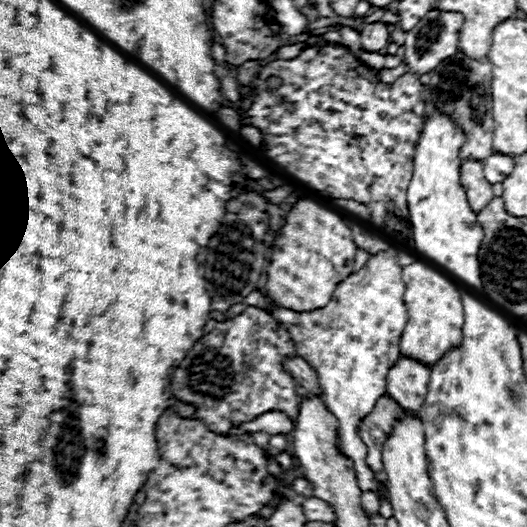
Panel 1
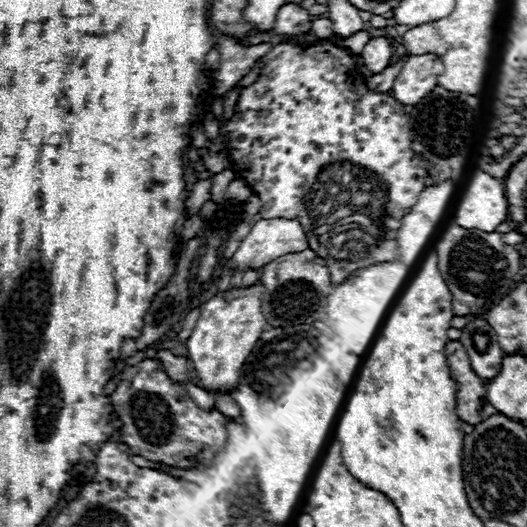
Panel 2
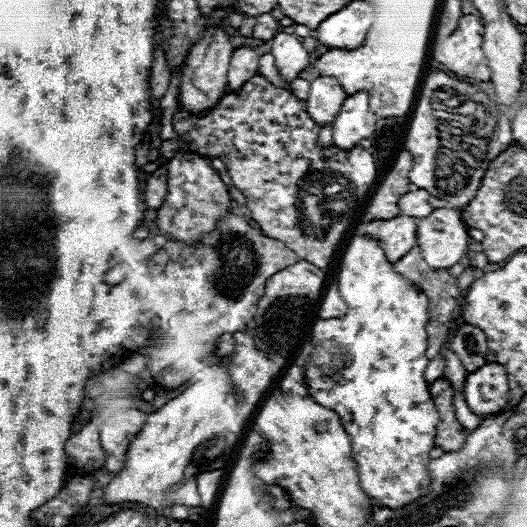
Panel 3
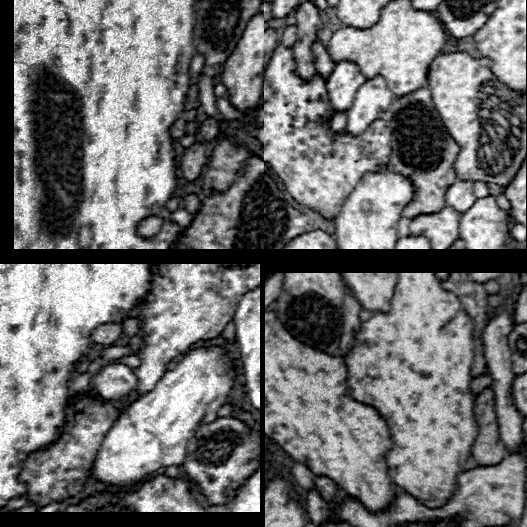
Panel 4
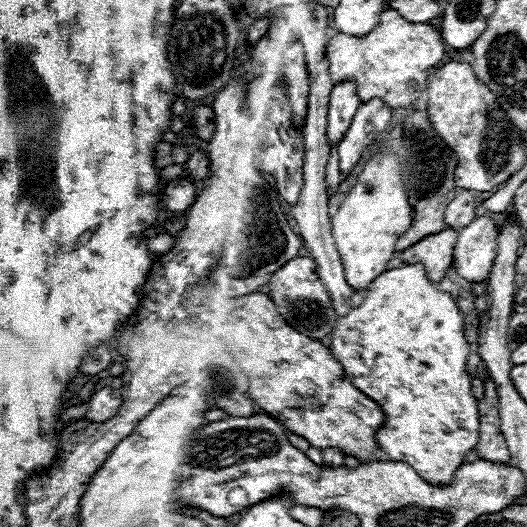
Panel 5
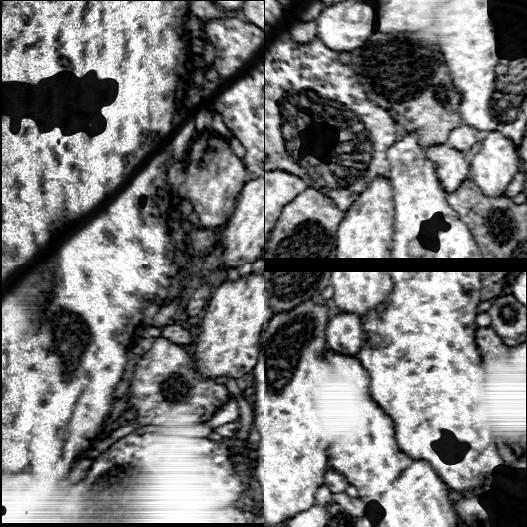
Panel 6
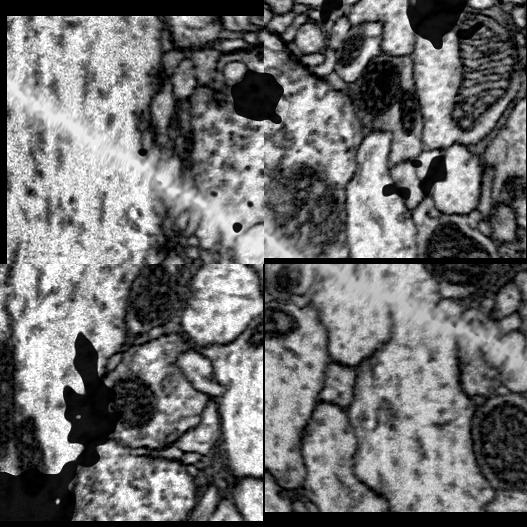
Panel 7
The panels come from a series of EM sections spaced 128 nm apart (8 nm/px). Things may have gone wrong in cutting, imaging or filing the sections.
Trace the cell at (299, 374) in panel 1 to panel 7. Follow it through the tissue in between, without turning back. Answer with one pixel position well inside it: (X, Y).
(201, 372)

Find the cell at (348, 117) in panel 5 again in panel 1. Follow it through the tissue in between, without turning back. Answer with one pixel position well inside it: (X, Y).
(375, 36)

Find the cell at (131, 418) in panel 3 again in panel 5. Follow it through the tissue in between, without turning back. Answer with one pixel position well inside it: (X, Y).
(105, 405)

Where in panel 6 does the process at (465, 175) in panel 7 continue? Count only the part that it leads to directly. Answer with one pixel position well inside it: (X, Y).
(492, 170)

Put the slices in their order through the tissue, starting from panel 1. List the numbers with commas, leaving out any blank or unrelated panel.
1, 7, 2, 6, 3, 4, 5

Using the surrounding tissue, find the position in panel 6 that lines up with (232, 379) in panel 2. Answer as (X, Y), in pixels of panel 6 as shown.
(249, 344)

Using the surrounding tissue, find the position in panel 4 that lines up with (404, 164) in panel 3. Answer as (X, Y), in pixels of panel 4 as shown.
(453, 144)

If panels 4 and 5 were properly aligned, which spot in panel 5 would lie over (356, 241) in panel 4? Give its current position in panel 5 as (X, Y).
(350, 261)

